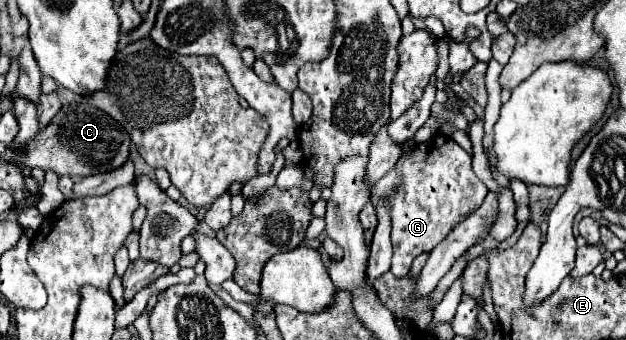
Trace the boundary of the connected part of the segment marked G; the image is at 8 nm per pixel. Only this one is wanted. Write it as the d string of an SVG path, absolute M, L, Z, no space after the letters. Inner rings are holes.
M435 135L429 141L415 145L407 157L401 157L397 165L375 183L373 199L379 201L385 193L389 193L393 221L391 273L395 277L405 277L417 255L429 253L455 229L455 225L481 207L487 187L473 173L471 155L467 155L451 137Z

